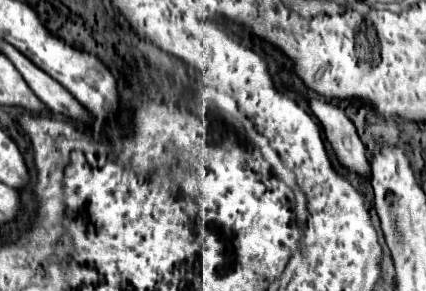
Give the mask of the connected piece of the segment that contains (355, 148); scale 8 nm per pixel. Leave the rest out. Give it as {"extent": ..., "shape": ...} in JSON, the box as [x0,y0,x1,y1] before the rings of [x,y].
{"extent":[310,98,370,180],"shape":[[[314,98],[310,102],[312,114],[318,118],[322,124],[324,136],[330,142],[338,162],[358,174],[364,180],[370,180],[370,162],[366,160],[364,154],[364,144],[360,142],[354,124],[348,120],[344,110],[340,110],[336,104],[332,104],[326,98]]]}

